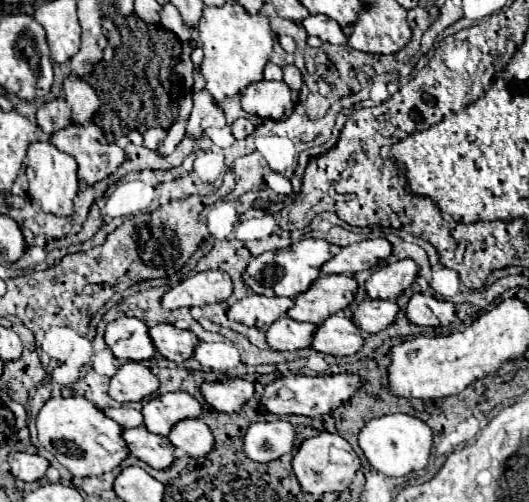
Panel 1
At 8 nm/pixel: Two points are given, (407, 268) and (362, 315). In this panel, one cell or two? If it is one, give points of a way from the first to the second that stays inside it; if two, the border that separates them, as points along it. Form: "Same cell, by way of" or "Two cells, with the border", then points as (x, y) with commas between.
Two cells, with the border (363, 296), (372, 299), (389, 299), (392, 301), (396, 301)

